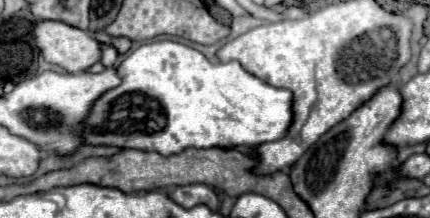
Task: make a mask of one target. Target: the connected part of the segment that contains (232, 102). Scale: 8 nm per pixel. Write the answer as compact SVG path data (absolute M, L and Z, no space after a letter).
M161 40L139 46L127 54L117 68L117 74L121 76L121 84L103 94L85 120L87 144L157 150L161 154L175 154L189 146L259 146L261 142L283 138L293 120L289 90L269 86L267 82L251 76L239 62L213 64L201 52L179 42Z

